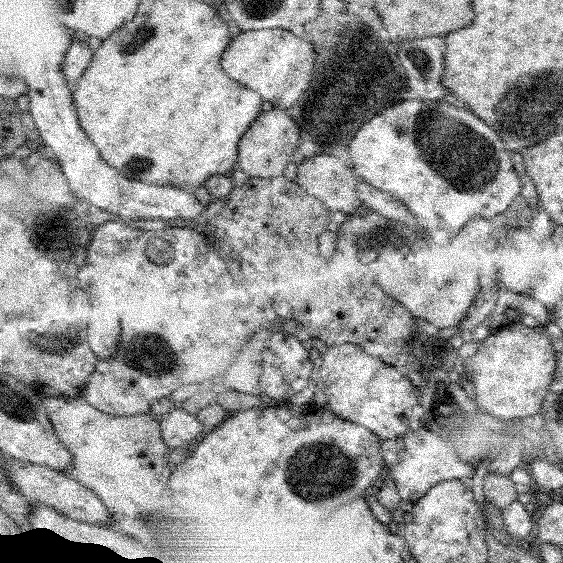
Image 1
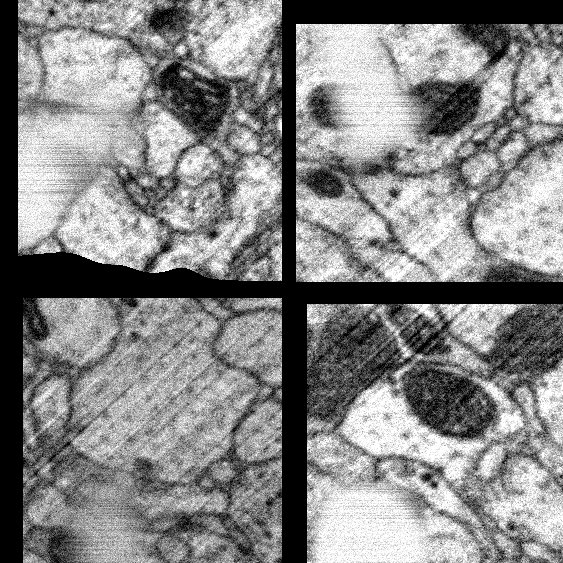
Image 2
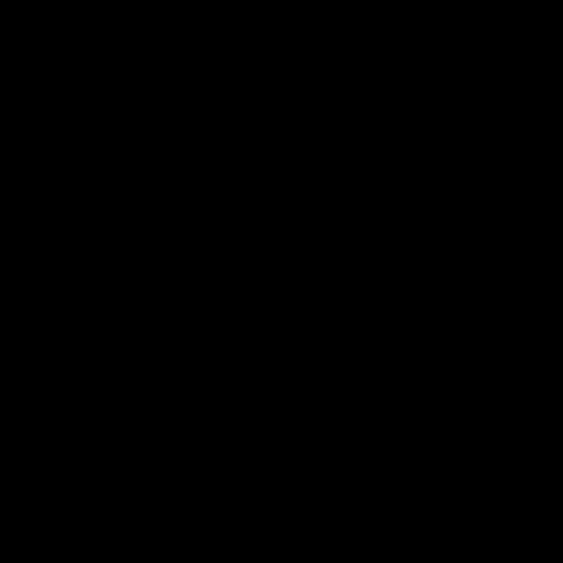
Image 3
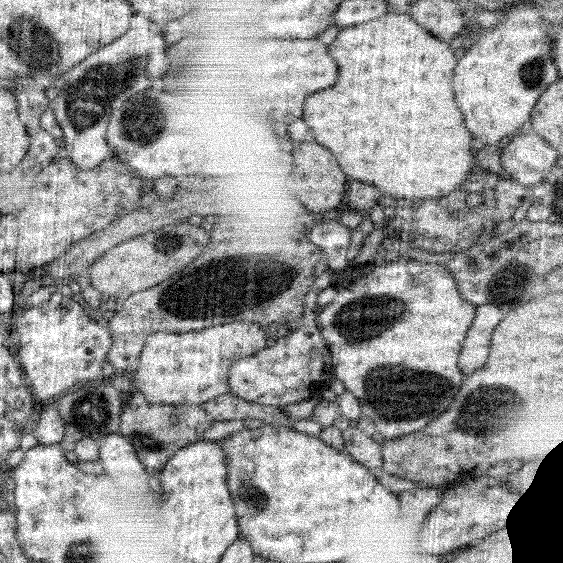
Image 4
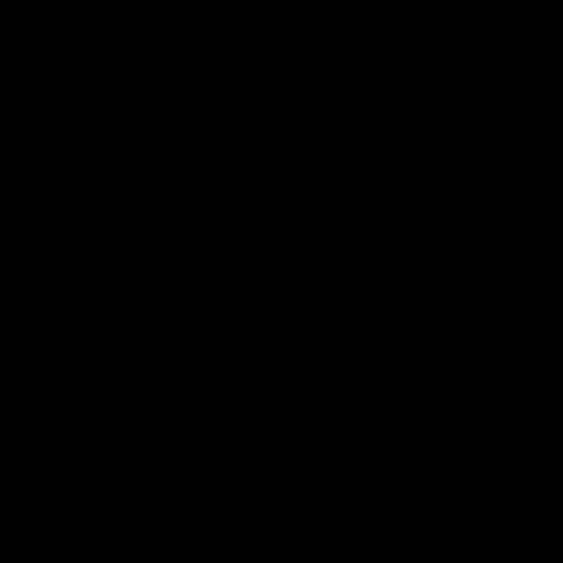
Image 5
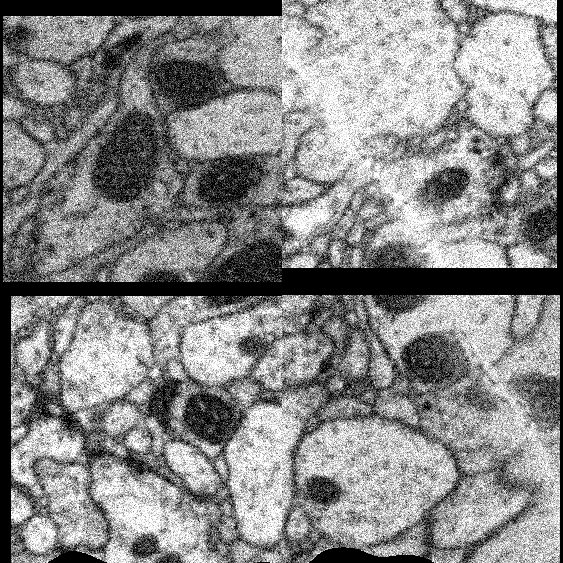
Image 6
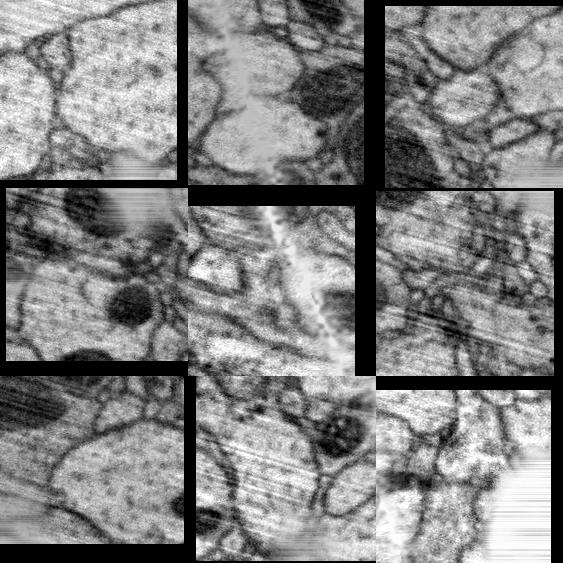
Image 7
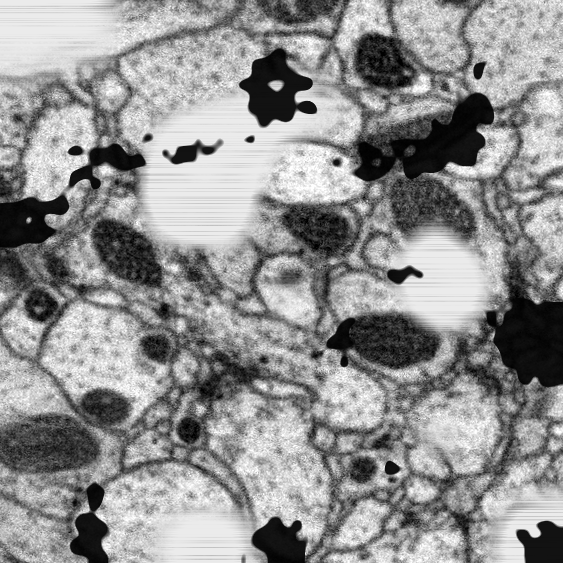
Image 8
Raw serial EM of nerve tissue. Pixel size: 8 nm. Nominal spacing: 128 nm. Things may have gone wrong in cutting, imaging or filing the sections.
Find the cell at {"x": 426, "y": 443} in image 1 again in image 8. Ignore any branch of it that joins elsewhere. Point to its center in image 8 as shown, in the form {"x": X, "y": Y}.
{"x": 365, "y": 524}

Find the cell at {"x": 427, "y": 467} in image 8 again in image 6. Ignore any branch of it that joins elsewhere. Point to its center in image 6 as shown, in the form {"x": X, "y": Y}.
{"x": 115, "y": 420}

